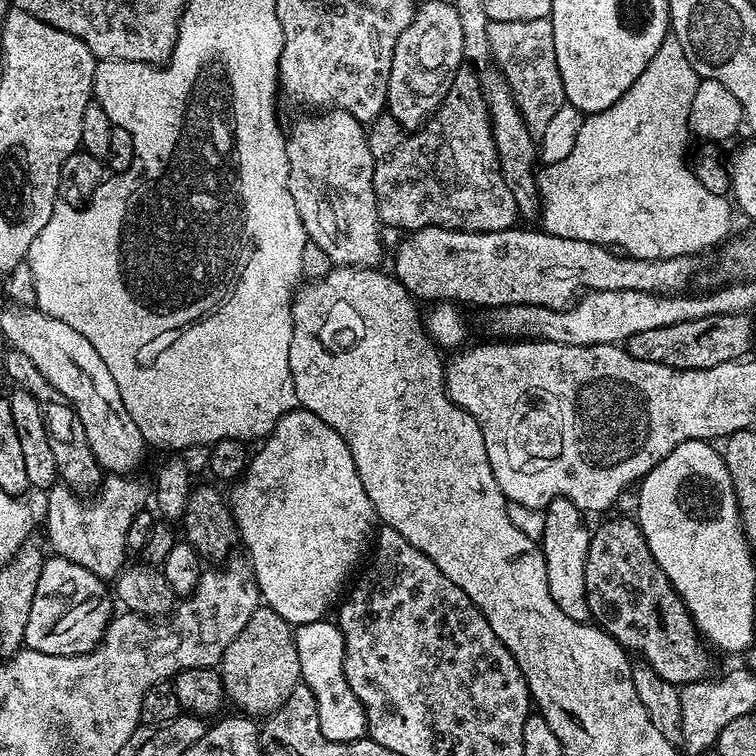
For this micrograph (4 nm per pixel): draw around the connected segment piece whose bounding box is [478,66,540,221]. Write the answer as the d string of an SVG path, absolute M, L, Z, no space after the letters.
M489 66L481 70L478 90L484 95L484 101L488 107L500 173L506 186L510 186L510 194L514 194L516 211L523 219L525 216L526 219L535 221L540 215L540 188L536 185L538 175L537 137L526 126L504 73L499 68Z

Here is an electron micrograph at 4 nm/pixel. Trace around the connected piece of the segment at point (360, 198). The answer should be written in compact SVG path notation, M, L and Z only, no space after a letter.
M333 108L325 111L321 120L300 120L293 126L292 132L287 133L288 142L288 185L290 186L290 198L294 198L294 206L298 206L298 218L302 218L302 226L306 230L309 241L317 243L326 254L332 259L333 265L351 266L354 268L375 268L384 256L384 244L380 241L380 231L382 225L378 206L376 205L376 191L374 190L374 170L376 169L376 159L372 157L372 151L368 145L368 132L365 125L359 120L355 120L349 112L342 111L341 108Z

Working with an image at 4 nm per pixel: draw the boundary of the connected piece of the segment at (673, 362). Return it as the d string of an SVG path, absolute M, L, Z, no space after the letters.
M718 314L716 317L677 322L661 329L645 330L634 334L626 341L628 353L646 362L658 362L671 368L702 370L713 368L722 362L747 357L752 348L752 324L747 315L731 316Z

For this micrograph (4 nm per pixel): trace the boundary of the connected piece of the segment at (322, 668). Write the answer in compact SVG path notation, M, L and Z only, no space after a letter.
M325 618L318 622L306 622L295 625L296 645L298 646L298 666L303 684L310 690L318 710L318 726L330 742L349 744L355 740L365 739L368 719L358 694L350 690L346 682L344 669L344 639L340 633L339 623Z

